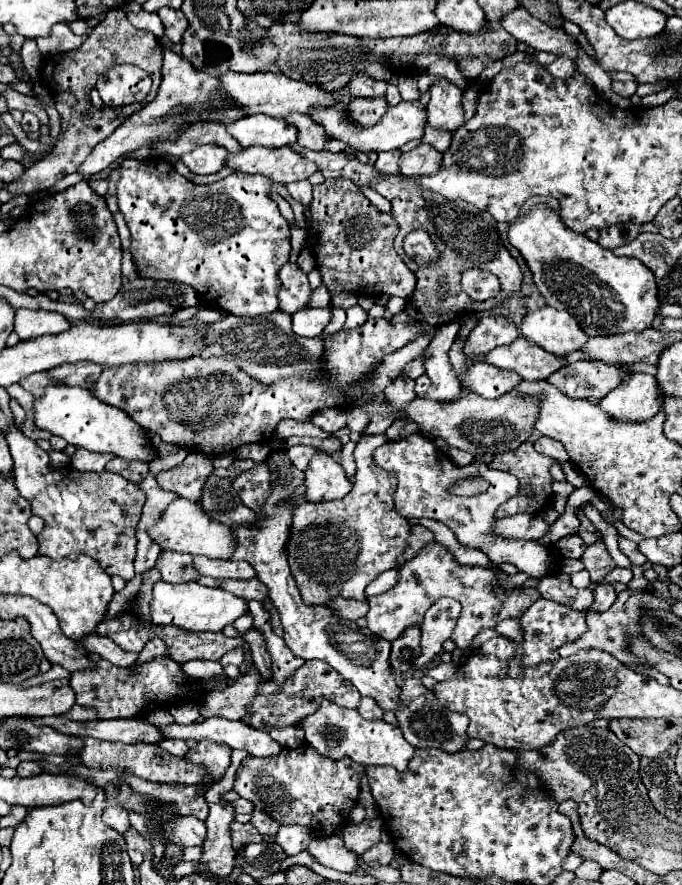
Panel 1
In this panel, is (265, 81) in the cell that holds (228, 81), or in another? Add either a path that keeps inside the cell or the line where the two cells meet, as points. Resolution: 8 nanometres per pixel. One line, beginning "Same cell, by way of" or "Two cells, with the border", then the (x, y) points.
Same cell, by way of (246, 79)

